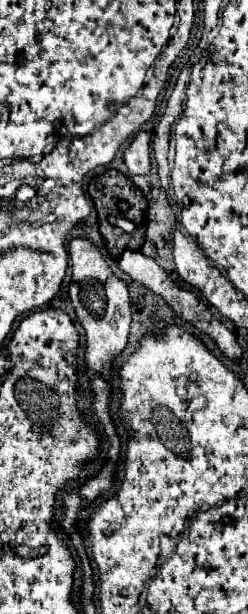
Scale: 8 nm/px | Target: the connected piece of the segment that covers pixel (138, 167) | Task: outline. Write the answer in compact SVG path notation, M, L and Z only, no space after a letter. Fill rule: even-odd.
M140 130L124 150L124 164L128 166L130 174L150 172L150 134L146 130Z

